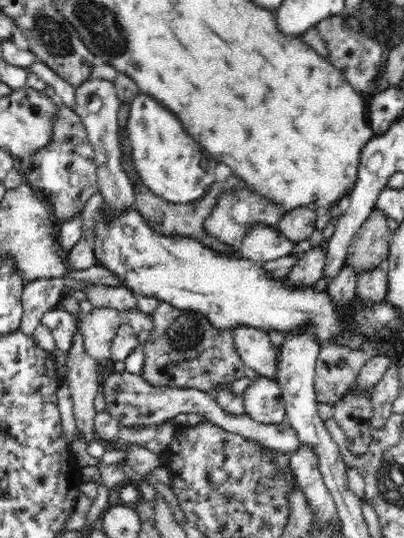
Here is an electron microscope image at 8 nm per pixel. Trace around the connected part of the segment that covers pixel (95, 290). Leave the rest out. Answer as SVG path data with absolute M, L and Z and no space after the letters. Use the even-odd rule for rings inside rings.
M88 285L83 292L94 308L108 308L127 313L136 310L138 295L126 287L107 287L104 285Z

